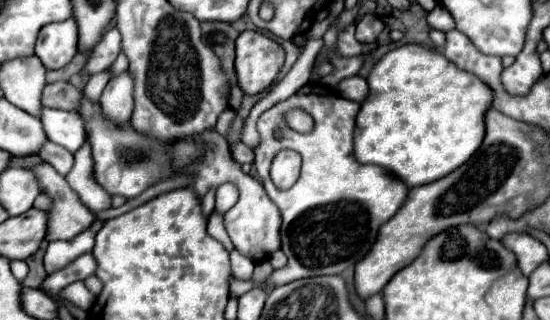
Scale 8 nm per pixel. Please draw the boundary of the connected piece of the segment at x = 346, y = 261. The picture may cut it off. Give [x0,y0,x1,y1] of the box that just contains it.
[253,84,408,286]

